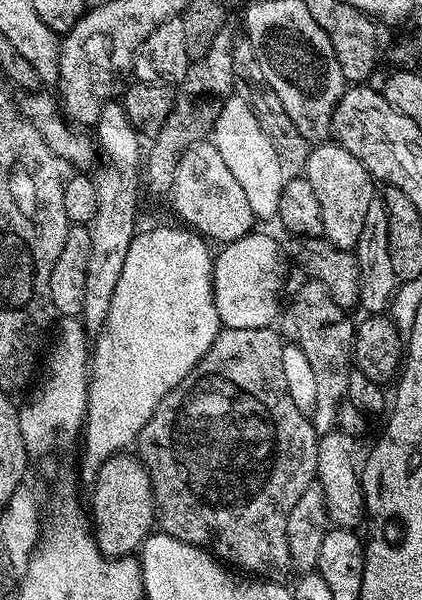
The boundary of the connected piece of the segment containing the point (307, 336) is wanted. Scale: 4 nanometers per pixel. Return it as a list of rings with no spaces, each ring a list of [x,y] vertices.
[[[308,279],[301,287],[300,294],[292,302],[283,306],[278,317],[278,332],[289,345],[296,345],[306,355],[306,363],[310,363],[314,371],[314,407],[310,414],[312,426],[316,428],[317,434],[323,434],[336,429],[336,416],[348,391],[348,374],[350,372],[350,350],[354,336],[354,321],[348,318],[349,314],[322,287],[322,283]]]

